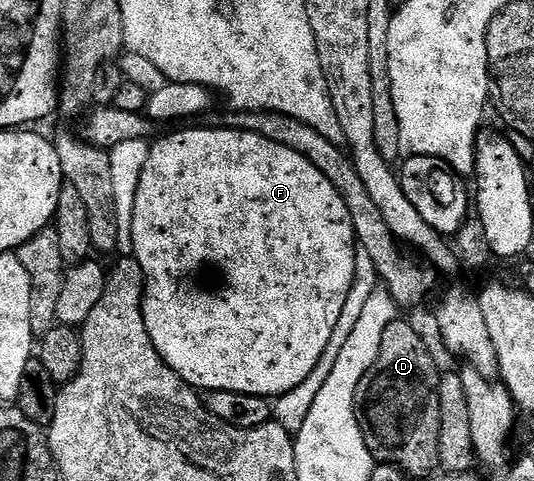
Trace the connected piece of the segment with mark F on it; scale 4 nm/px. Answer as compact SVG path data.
M204 125L204 127L191 127L188 131L175 131L172 135L165 136L164 139L158 139L156 138L150 144L151 152L144 169L141 170L141 181L137 187L136 205L133 208L131 243L133 257L141 265L145 280L143 289L145 329L149 329L149 337L153 341L157 353L165 361L165 365L169 365L169 369L176 371L190 387L194 387L200 392L232 391L233 393L245 393L246 395L278 397L289 393L293 389L297 389L303 384L305 377L309 377L313 373L313 369L317 365L317 361L321 361L325 349L329 349L329 341L333 337L333 329L337 329L337 321L341 318L341 309L345 309L345 297L355 280L355 253L357 250L355 230L353 229L353 221L349 217L349 209L345 209L345 201L341 201L341 193L337 193L337 189L333 189L333 181L329 181L329 177L325 177L325 173L321 173L321 169L317 169L317 165L313 165L301 153L293 153L293 149L289 149L285 145L277 145L260 135L254 135L252 131L233 131L224 126L212 127Z

